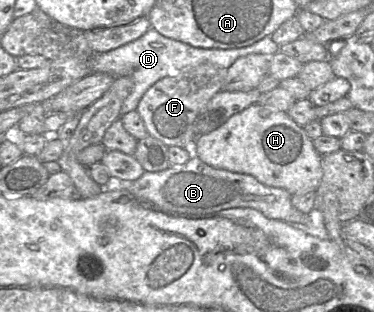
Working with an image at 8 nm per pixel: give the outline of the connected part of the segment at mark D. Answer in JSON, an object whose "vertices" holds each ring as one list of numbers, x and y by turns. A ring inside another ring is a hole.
{"vertices":[[154,28,149,30,138,39,105,53,97,53,87,62,92,73,106,73,115,79,119,77,130,77,134,82,131,93,124,100,121,114,126,114,137,109,139,101,145,92,157,81,165,77,174,77,190,69,191,67,212,63,218,67,228,69,238,58,250,54,264,54,273,56,279,51,279,47,270,36,242,48,235,49,206,49,193,47,189,44,177,41,161,35]]}

